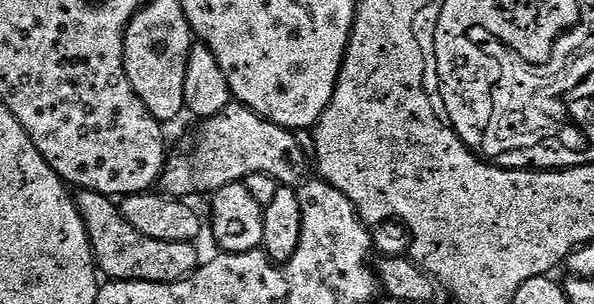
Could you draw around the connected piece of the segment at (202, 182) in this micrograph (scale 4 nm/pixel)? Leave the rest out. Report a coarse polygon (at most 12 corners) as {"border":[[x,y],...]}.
{"border":[[229,104],[168,156],[166,196],[212,195],[254,173],[308,176],[290,129]]}

